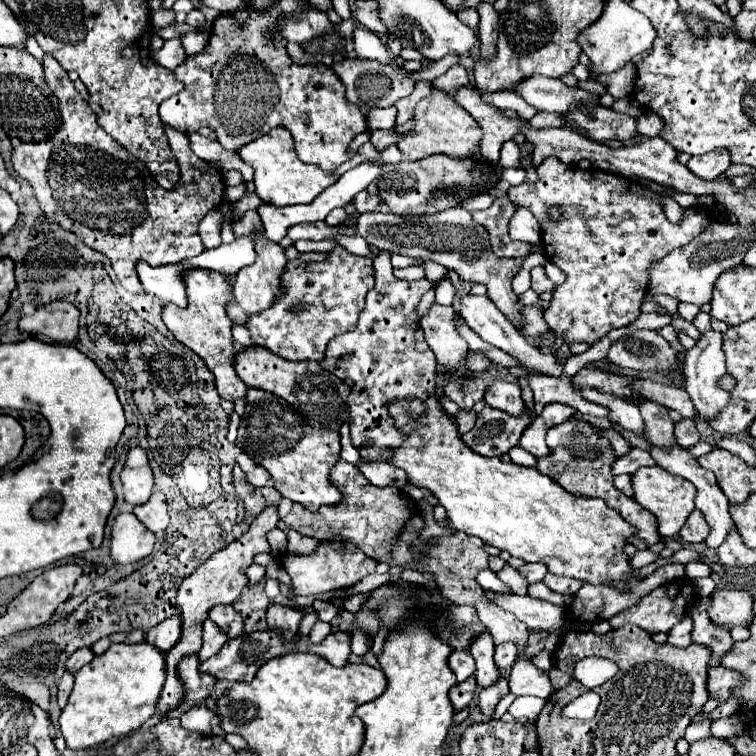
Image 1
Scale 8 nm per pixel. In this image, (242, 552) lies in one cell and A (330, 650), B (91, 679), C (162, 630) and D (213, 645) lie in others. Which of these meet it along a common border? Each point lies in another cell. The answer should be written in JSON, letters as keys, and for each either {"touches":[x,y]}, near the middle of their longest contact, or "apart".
{"A":"apart","B":{"touches":[164,682]},"C":{"touches":[181,634]},"D":{"touches":[202,635]}}

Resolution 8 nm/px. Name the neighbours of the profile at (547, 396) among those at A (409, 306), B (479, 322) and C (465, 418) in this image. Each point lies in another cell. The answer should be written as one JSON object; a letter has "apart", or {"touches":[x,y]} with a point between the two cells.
{"A":"apart","B":{"touches":[549,375]},"C":"apart"}

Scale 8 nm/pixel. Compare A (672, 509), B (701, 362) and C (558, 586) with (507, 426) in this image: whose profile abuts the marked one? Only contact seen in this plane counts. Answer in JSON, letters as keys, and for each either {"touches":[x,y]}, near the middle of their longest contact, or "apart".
{"A":"apart","B":"apart","C":"apart"}

